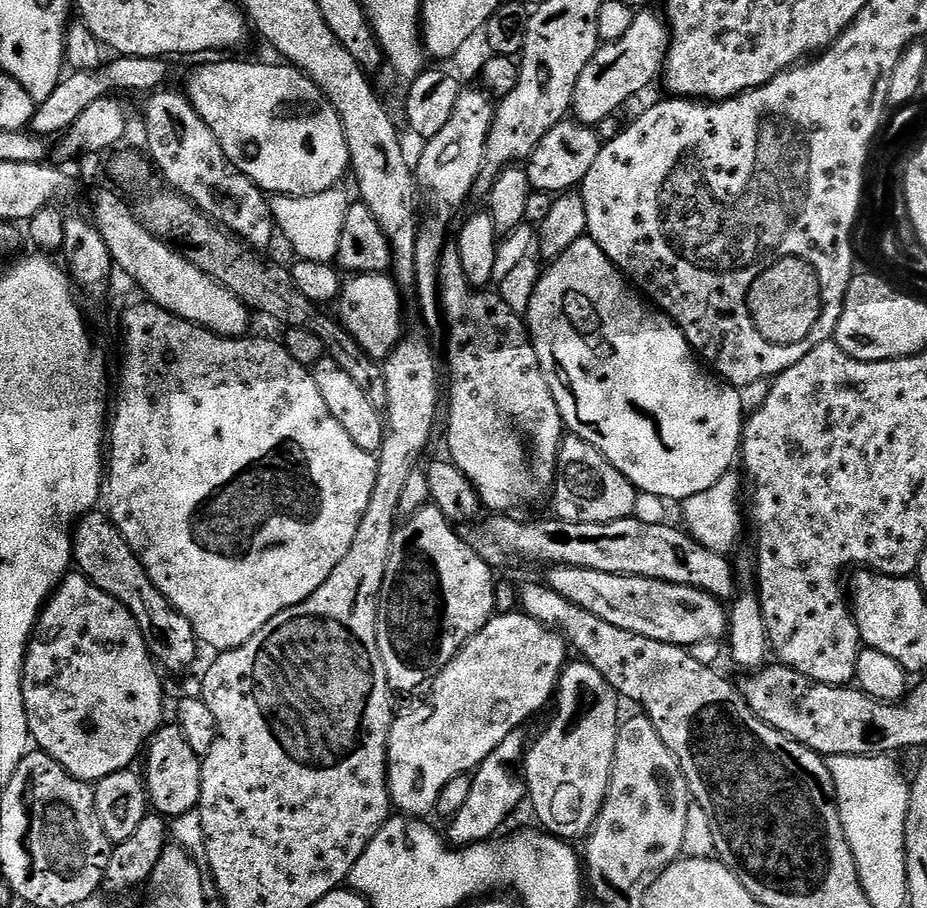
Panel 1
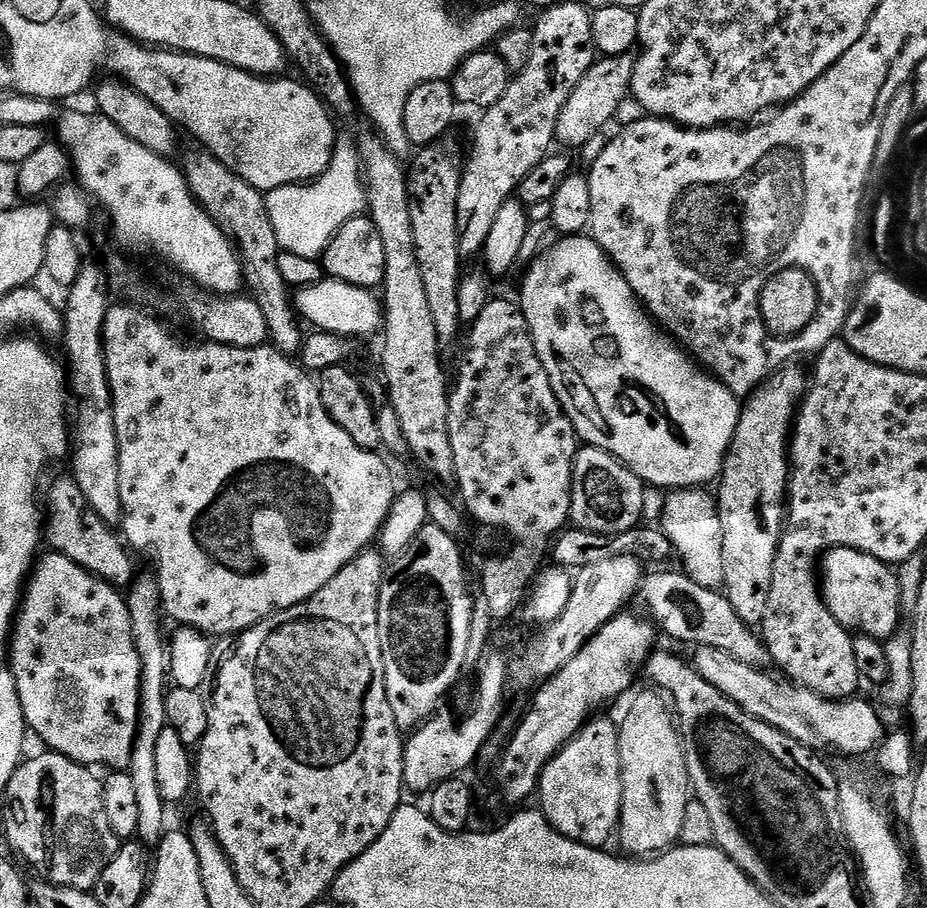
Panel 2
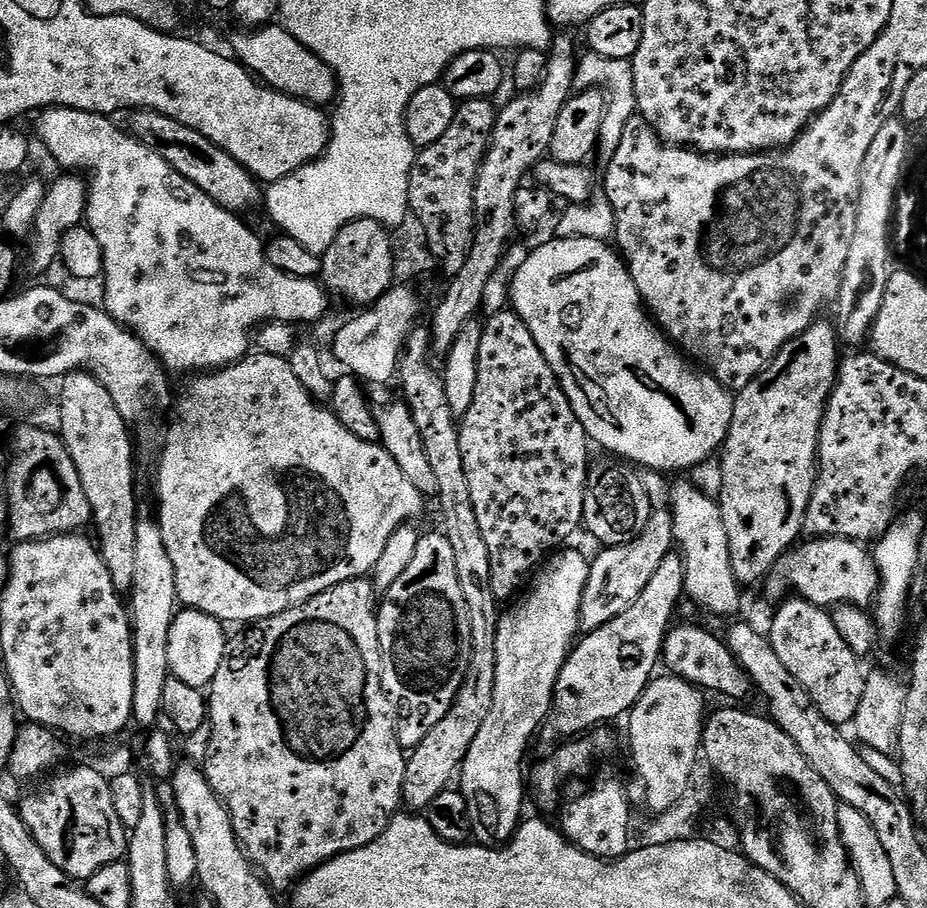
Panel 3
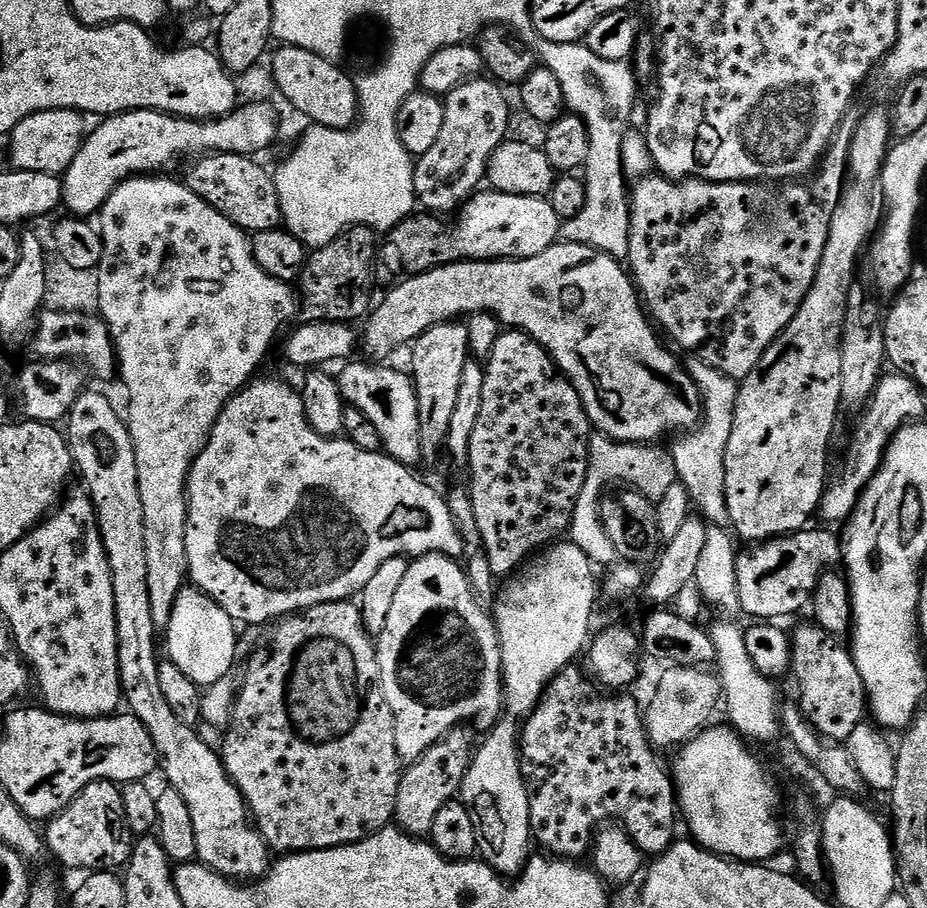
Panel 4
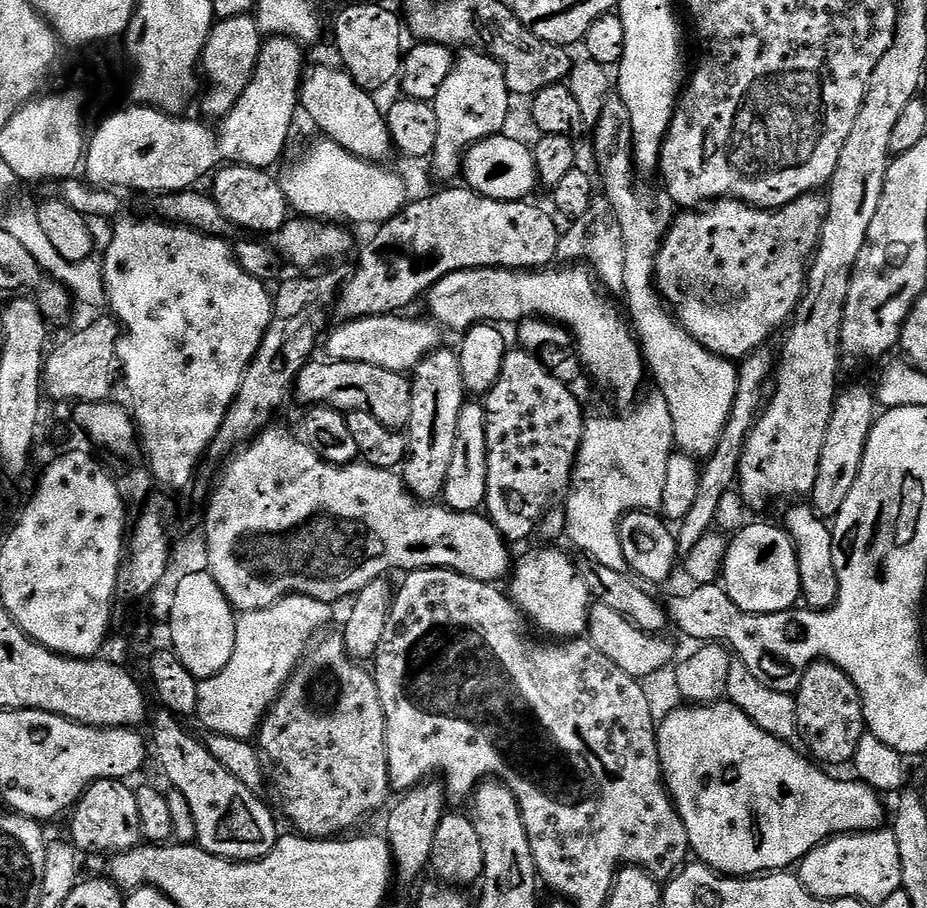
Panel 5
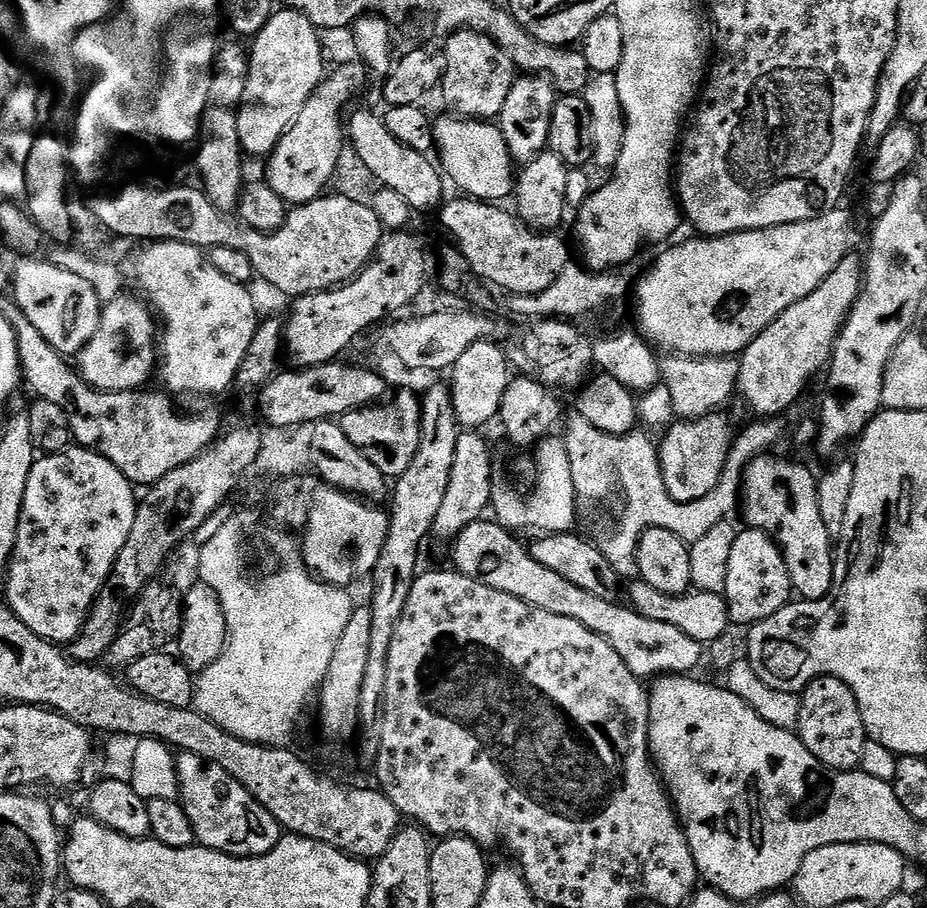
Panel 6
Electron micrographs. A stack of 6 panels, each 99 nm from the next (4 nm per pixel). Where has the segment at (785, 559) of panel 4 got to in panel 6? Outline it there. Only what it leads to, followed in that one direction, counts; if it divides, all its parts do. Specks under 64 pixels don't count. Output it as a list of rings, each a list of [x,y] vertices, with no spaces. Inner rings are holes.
[[[745,527],[737,531],[730,549],[729,565],[723,598],[728,604],[728,619],[733,625],[751,626],[778,614],[794,596],[790,574],[786,570],[784,555],[772,537],[756,528]]]

